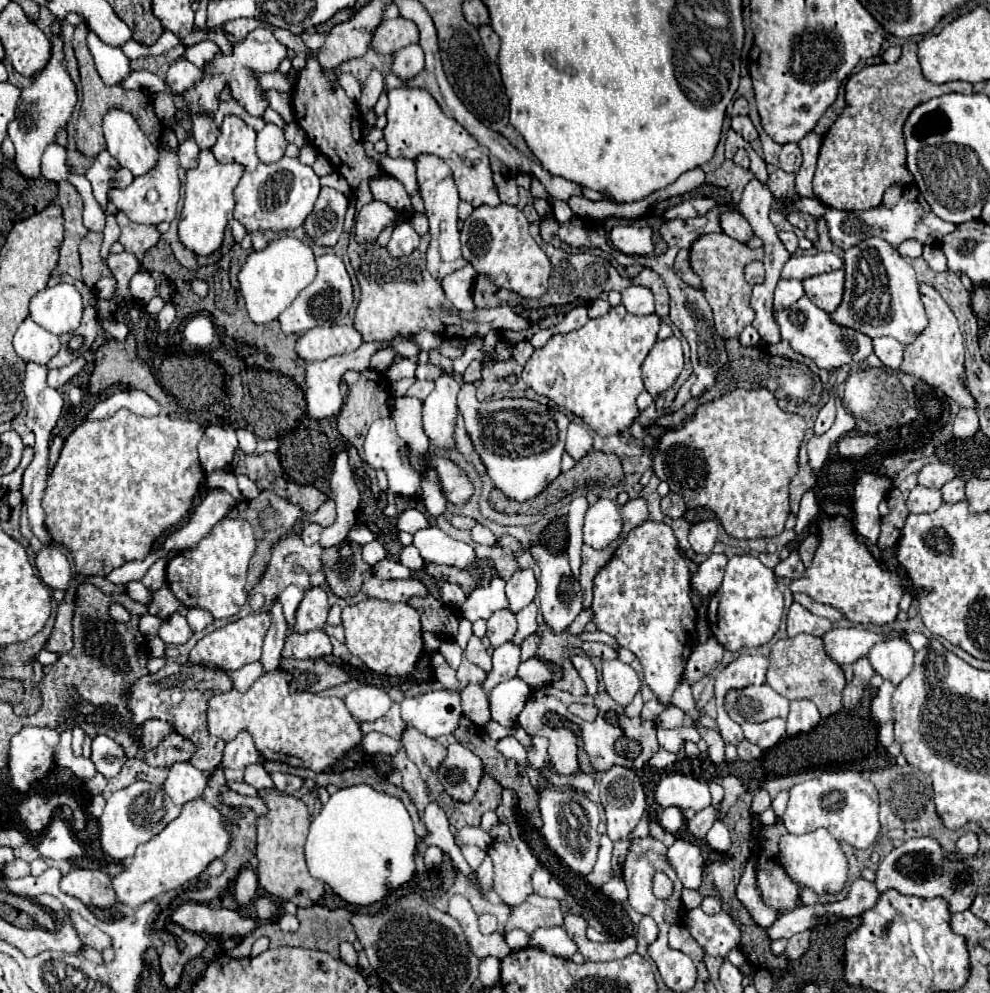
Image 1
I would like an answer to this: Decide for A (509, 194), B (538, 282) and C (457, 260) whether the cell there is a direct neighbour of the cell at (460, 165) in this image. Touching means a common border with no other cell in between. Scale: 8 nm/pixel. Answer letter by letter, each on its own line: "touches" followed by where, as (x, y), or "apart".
A: touches (498, 194)
B: touches (488, 205)
C: touches (448, 166)

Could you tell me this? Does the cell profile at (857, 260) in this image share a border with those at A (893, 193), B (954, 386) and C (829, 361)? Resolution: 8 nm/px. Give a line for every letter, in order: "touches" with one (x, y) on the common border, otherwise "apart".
A: apart
B: touches (925, 315)
C: touches (849, 327)

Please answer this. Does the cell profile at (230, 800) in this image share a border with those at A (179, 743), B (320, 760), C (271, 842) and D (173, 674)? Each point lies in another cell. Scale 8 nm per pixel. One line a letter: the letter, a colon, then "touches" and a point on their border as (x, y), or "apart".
A: apart
B: apart
C: touches (264, 804)
D: touches (218, 797)

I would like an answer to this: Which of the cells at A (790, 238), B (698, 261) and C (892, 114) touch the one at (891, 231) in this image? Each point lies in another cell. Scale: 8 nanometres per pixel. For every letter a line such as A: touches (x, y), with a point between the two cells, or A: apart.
A: apart
B: apart
C: touches (852, 210)

